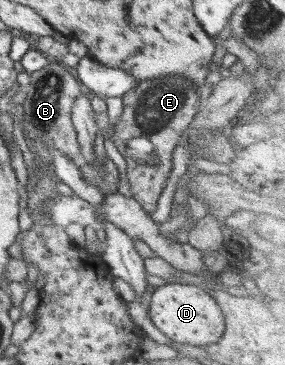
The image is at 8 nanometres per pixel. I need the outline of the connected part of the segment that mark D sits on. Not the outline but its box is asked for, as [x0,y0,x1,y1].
[148,282,224,346]

